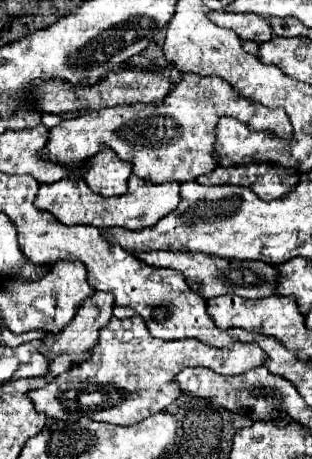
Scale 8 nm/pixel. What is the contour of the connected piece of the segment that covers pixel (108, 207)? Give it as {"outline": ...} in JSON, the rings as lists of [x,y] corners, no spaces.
{"outline":[[[136,175],[130,177],[128,193],[120,197],[100,197],[88,189],[84,179],[60,179],[52,185],[40,185],[34,205],[42,211],[52,213],[64,225],[94,225],[94,227],[124,227],[130,231],[140,231],[144,227],[156,225],[166,213],[172,213],[180,203],[180,185],[164,183],[152,185]]]}

